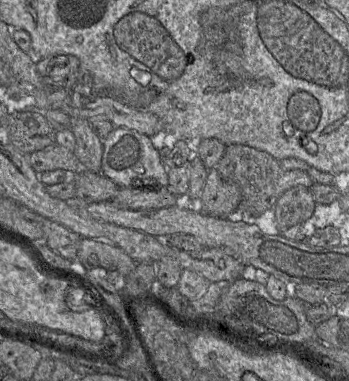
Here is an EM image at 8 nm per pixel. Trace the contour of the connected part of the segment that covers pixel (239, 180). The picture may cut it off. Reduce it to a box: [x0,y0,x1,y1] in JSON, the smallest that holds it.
[216,144,314,222]

